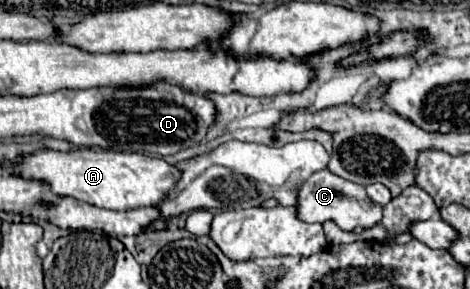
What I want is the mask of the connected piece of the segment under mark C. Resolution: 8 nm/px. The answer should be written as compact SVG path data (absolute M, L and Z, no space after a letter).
M322 169L312 177L308 177L302 189L298 191L298 217L306 223L324 223L332 219L344 231L354 231L354 227L372 229L382 219L382 205L374 203L366 195L366 189L362 185L346 181L330 173L328 169Z

